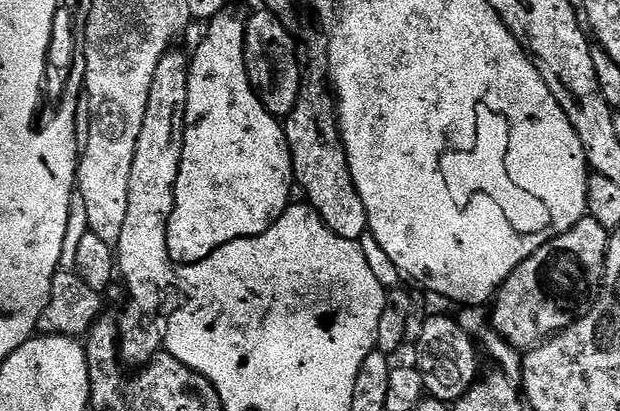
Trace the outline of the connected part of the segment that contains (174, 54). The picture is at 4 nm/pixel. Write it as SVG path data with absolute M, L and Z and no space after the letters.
M172 47L161 59L161 63L157 63L157 72L153 74L153 87L149 87L149 103L145 103L145 123L141 123L141 135L137 139L137 151L133 155L133 171L129 171L129 207L125 211L125 227L121 227L121 239L117 242L117 273L127 284L127 293L131 298L127 301L127 310L123 314L118 314L119 323L119 360L124 366L142 367L148 365L155 356L163 349L163 334L165 332L165 321L159 312L163 309L163 296L171 289L171 280L176 280L177 269L173 264L169 255L169 247L167 246L167 228L169 227L169 215L173 215L173 203L175 202L175 184L177 183L177 175L181 167L181 155L183 154L183 140L185 139L185 111L189 103L189 67L191 62L188 54L182 53L178 47Z

